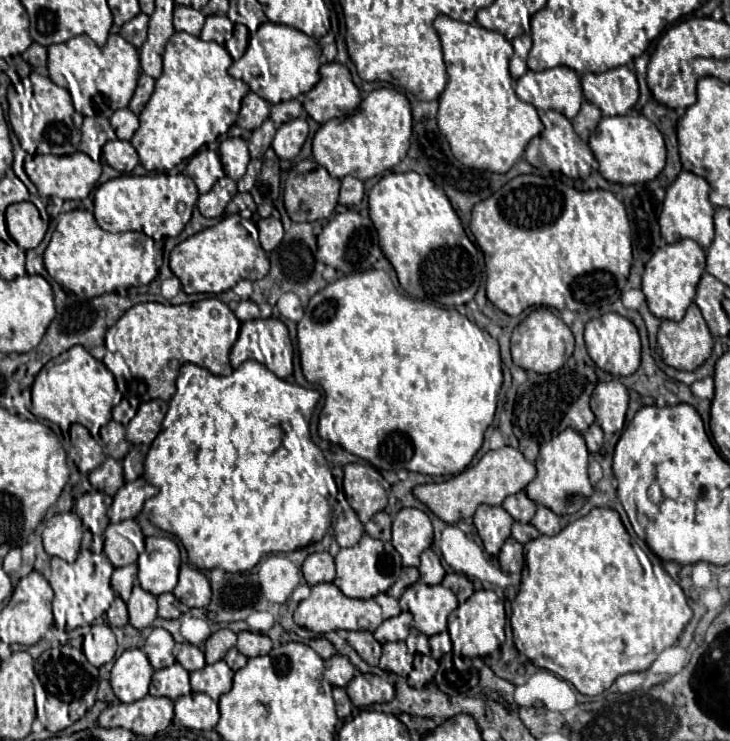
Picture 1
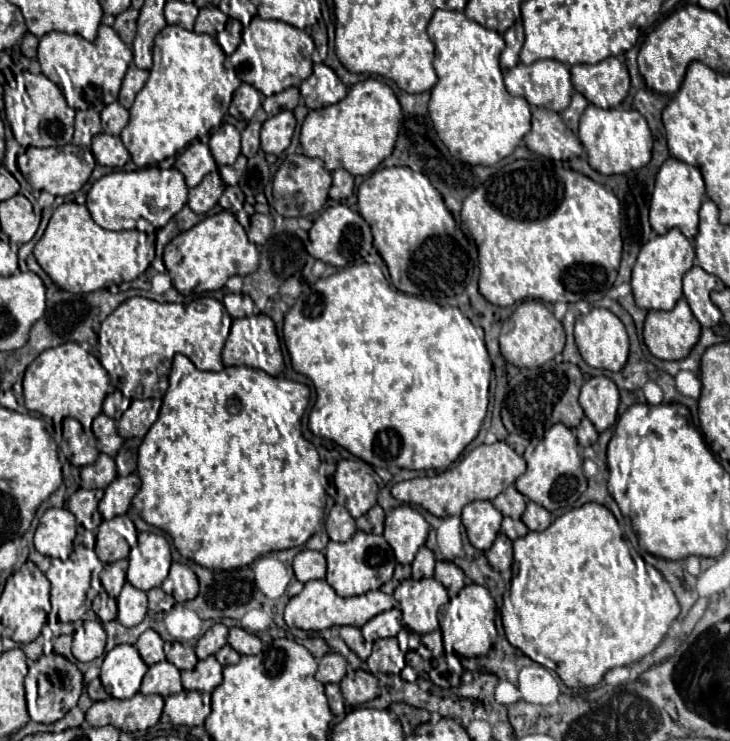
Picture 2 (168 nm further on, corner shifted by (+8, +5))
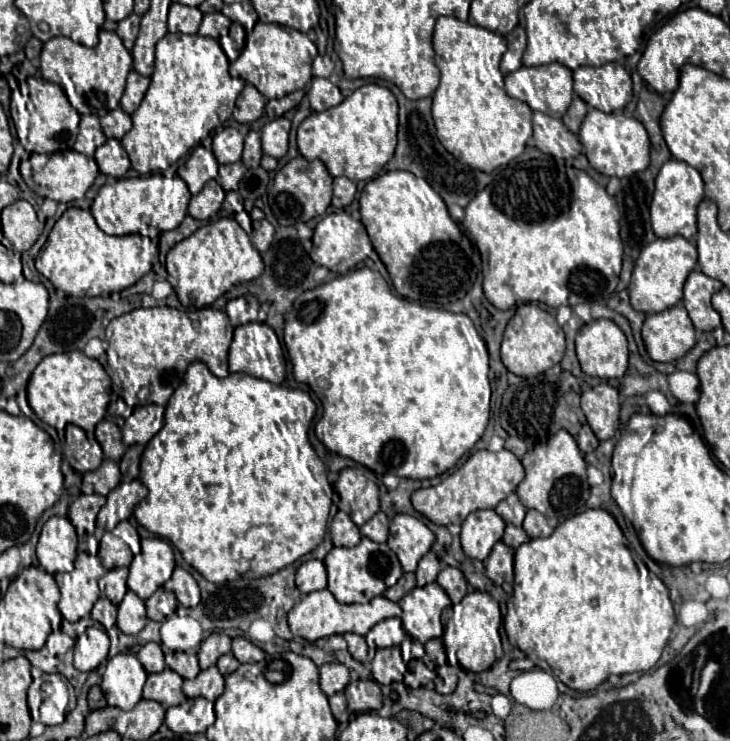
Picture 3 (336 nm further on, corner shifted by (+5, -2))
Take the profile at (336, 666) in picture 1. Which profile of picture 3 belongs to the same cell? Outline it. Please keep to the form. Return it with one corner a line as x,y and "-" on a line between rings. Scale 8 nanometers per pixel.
326,663
320,667
320,689
330,697
338,691
344,691
344,687
350,681
350,671
342,663

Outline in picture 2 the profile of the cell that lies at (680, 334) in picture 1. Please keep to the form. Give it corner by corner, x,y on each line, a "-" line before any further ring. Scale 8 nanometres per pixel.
681,298
671,312
649,312
643,328
643,340
649,352
661,360
683,360
699,342
701,326
689,304

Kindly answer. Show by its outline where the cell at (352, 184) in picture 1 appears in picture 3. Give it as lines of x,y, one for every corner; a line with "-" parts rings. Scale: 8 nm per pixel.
336,177
334,179
334,207
348,207
356,195
356,183
348,177

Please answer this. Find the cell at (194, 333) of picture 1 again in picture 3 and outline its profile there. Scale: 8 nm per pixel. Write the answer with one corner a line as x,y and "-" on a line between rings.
172,307
134,309
130,313
124,313
116,319
112,319
110,325
106,328
105,339
109,343
107,362
110,370
113,371
111,379
121,380
120,396
131,408
146,403
166,405
170,395
174,393
174,389
180,385
180,381
186,373
186,367
192,361
202,361
204,365
208,365
208,369
216,377
226,377
228,375
228,352
233,333
234,327
230,324
228,315
218,311
218,309
212,309
212,307
194,309
194,311
178,311
178,309
172,309

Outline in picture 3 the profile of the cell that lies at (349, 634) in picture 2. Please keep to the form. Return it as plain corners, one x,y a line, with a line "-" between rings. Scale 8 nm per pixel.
346,633
344,635
346,643
348,643
348,651
350,655
360,661
360,663
366,663
368,661
368,647
366,647
366,641
362,635
356,635
356,633

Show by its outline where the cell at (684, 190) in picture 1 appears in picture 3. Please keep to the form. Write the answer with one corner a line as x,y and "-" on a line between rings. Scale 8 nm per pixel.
678,159
666,161
656,175
656,189
650,203
654,233
658,237
682,235
686,239
692,239
696,235
696,207
702,201
702,197
704,197
704,183
700,173
684,161

